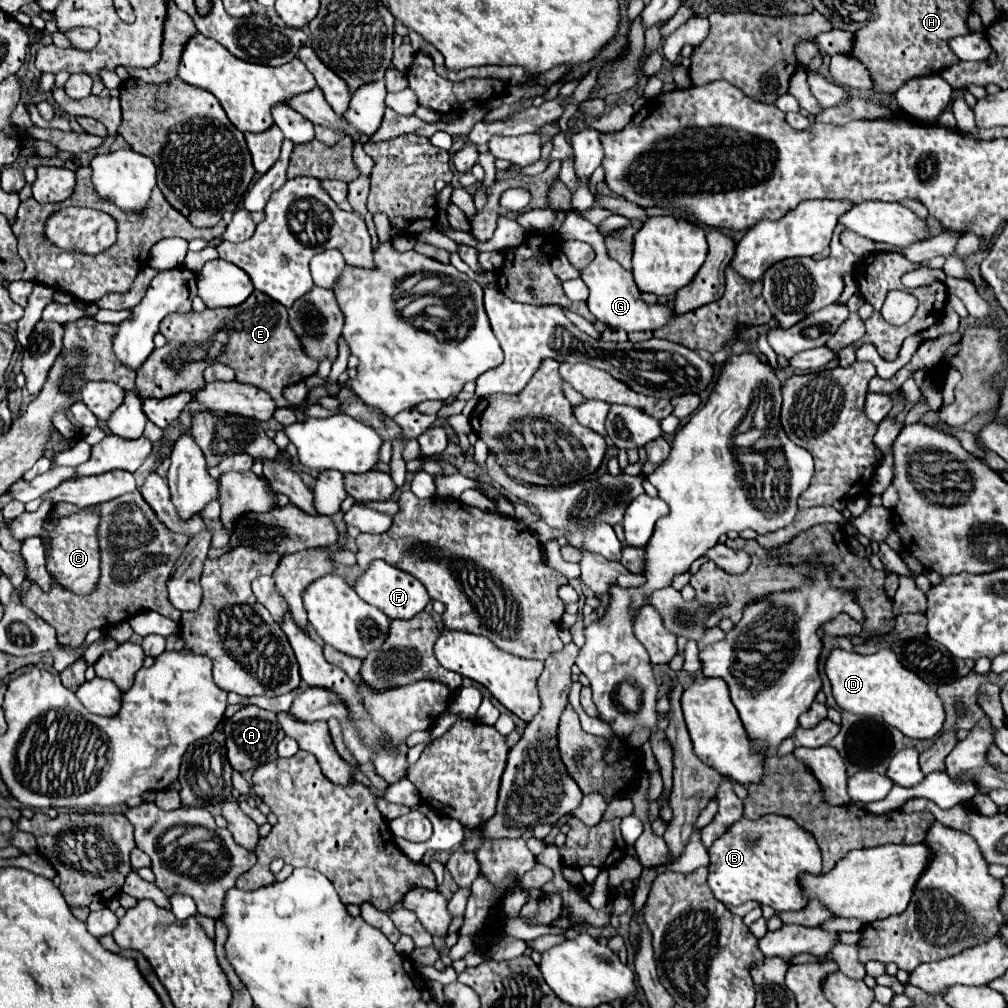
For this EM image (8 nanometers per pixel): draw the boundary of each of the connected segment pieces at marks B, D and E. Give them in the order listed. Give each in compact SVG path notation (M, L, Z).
M767 814L759 820L737 820L729 832L709 848L709 858L707 880L713 896L733 906L755 900L771 906L775 912L803 910L809 900L803 896L799 876L821 874L821 852L815 838L785 816Z
M835 648L827 658L825 672L833 686L833 696L837 704L853 714L883 716L887 724L895 726L909 738L929 740L941 734L945 722L945 708L939 694L929 688L919 676L903 668L891 650L879 650L871 656L859 656L855 652L845 652Z
M253 292L245 300L245 304L239 308L215 308L215 310L207 308L205 312L189 312L187 316L167 316L167 320L163 320L161 324L161 334L169 340L169 344L163 348L157 348L137 370L135 392L141 400L167 398L179 392L195 394L205 385L203 378L205 368L209 364L221 362L235 370L237 382L251 384L251 386L257 386L259 390L265 390L277 402L277 406L283 408L283 404L289 404L283 398L283 388L313 376L319 368L319 362L305 354L303 344L291 330L287 308L283 308L283 304L275 304L275 300L271 300L269 296L263 296L261 292Z

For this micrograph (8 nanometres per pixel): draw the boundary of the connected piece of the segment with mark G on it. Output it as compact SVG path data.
M599 234L599 240L593 244L593 250L595 250L595 260L587 268L581 270L581 280L589 288L587 306L589 306L591 314L597 316L599 322L607 324L609 328L623 328L625 332L633 332L633 330L659 328L659 326L667 324L669 318L675 316L675 312L667 306L645 304L641 300L641 292L635 288L633 274L629 270L625 270L623 266L619 266L613 258L607 256L603 234Z

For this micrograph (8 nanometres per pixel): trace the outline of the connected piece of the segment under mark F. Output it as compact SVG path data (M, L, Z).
M375 560L371 562L369 570L357 580L355 584L355 592L371 606L379 608L387 618L391 620L409 620L413 618L415 614L419 614L427 604L429 604L429 594L425 590L425 586L415 580L413 576L407 576L403 574L403 570L399 568L391 568L387 562L383 560Z

